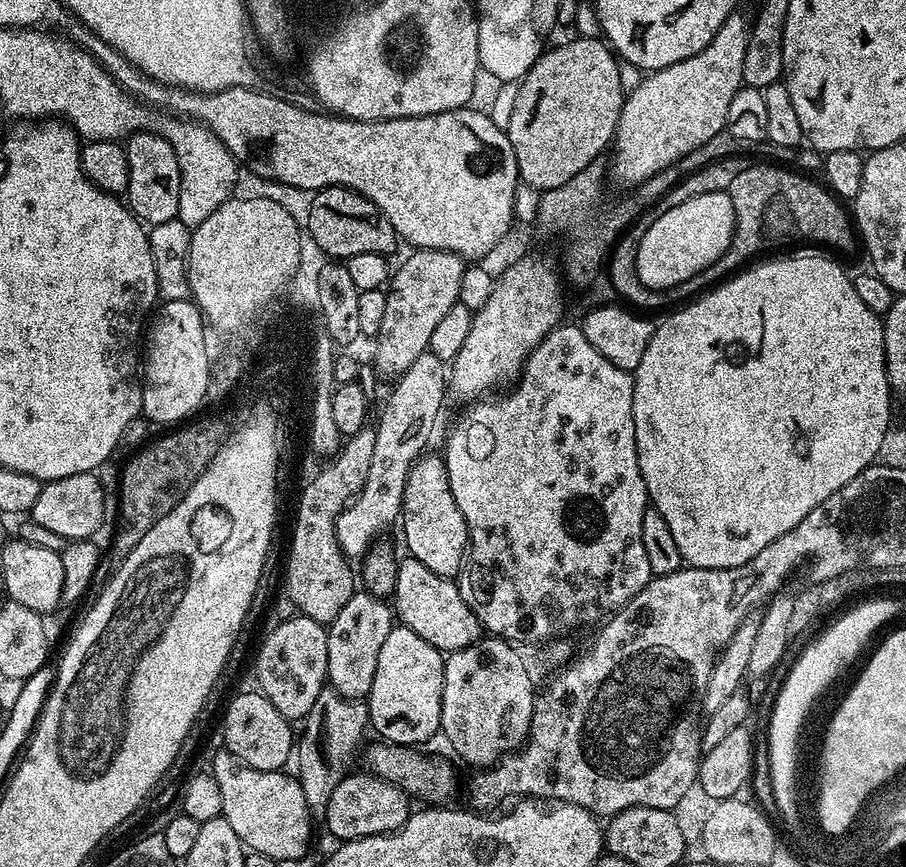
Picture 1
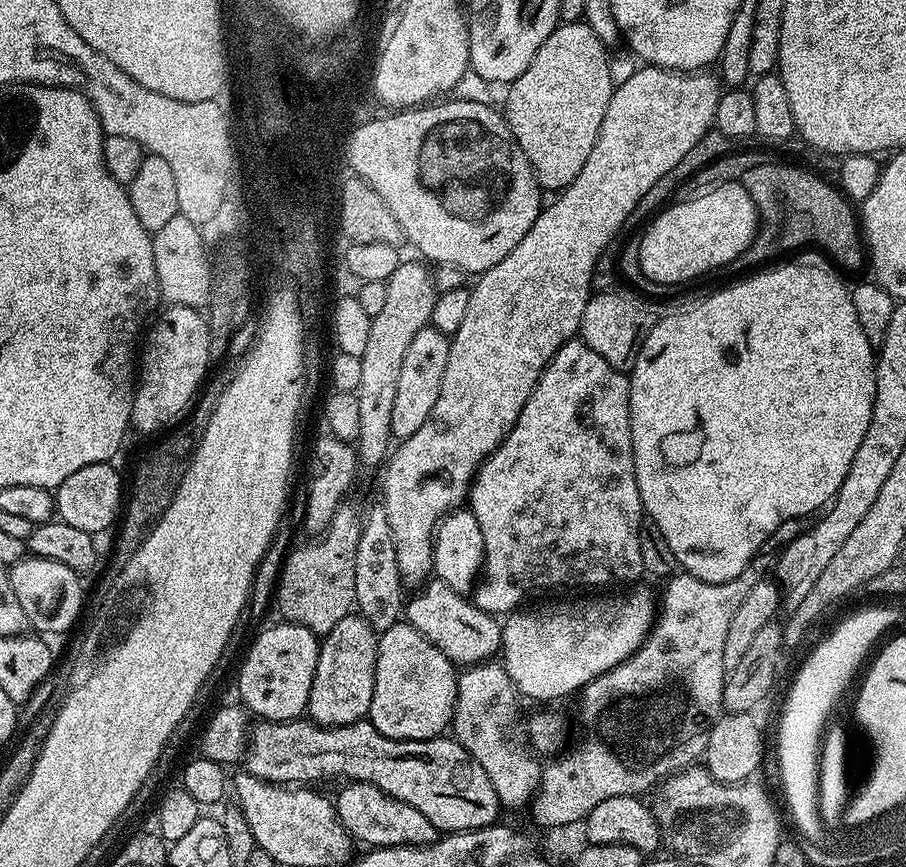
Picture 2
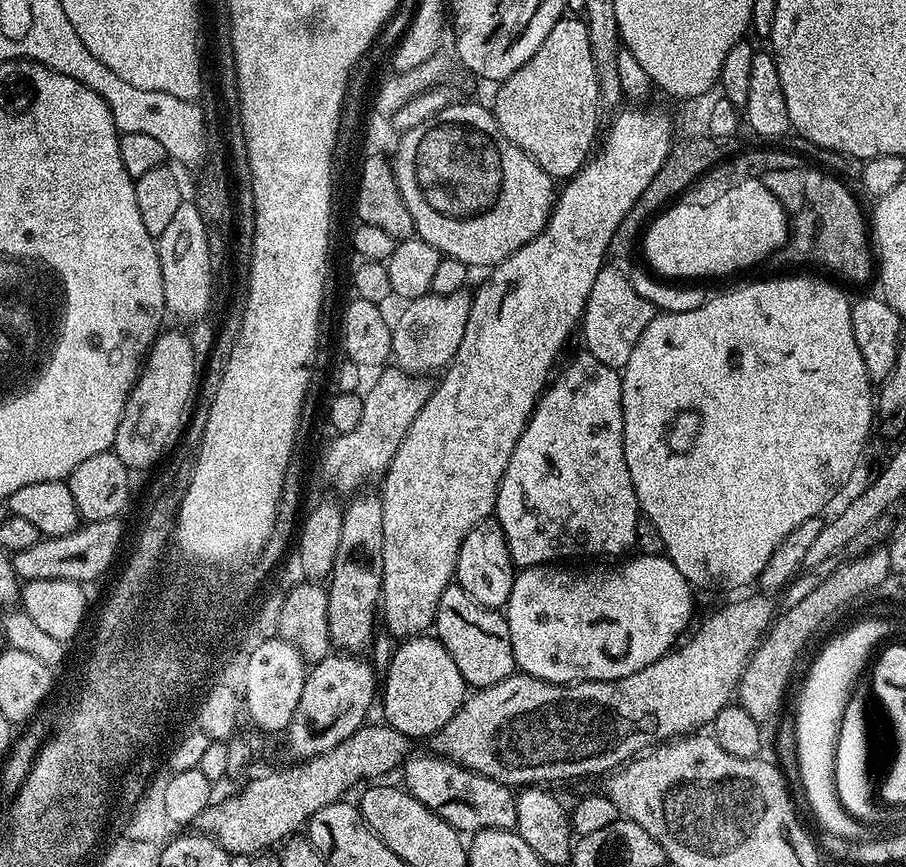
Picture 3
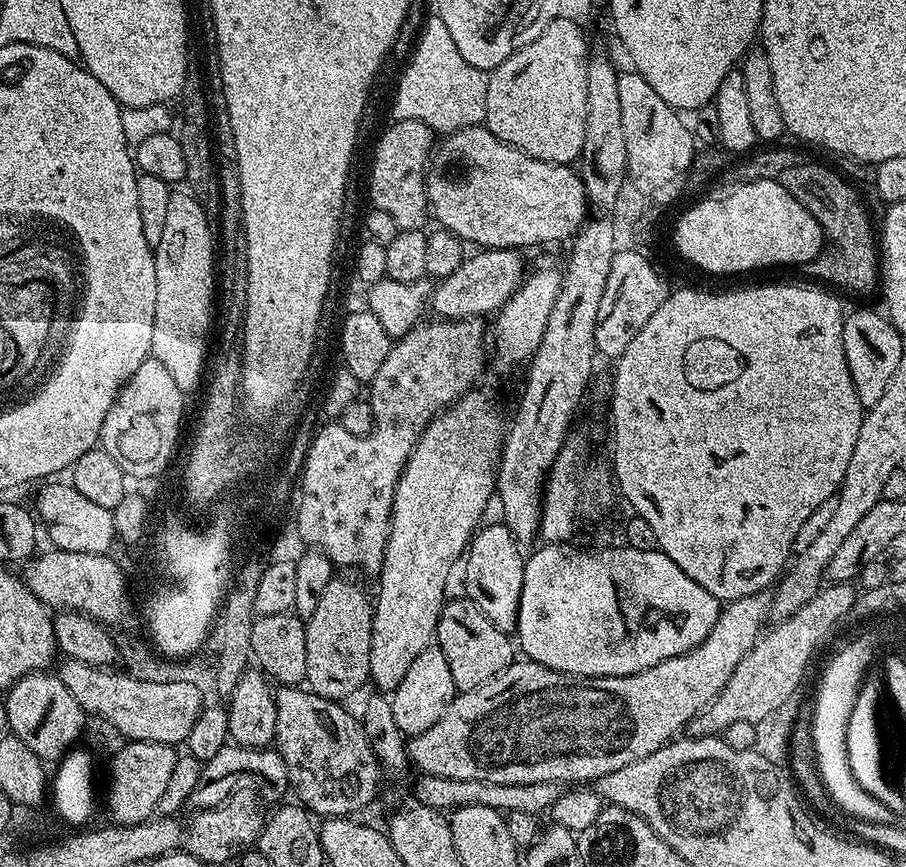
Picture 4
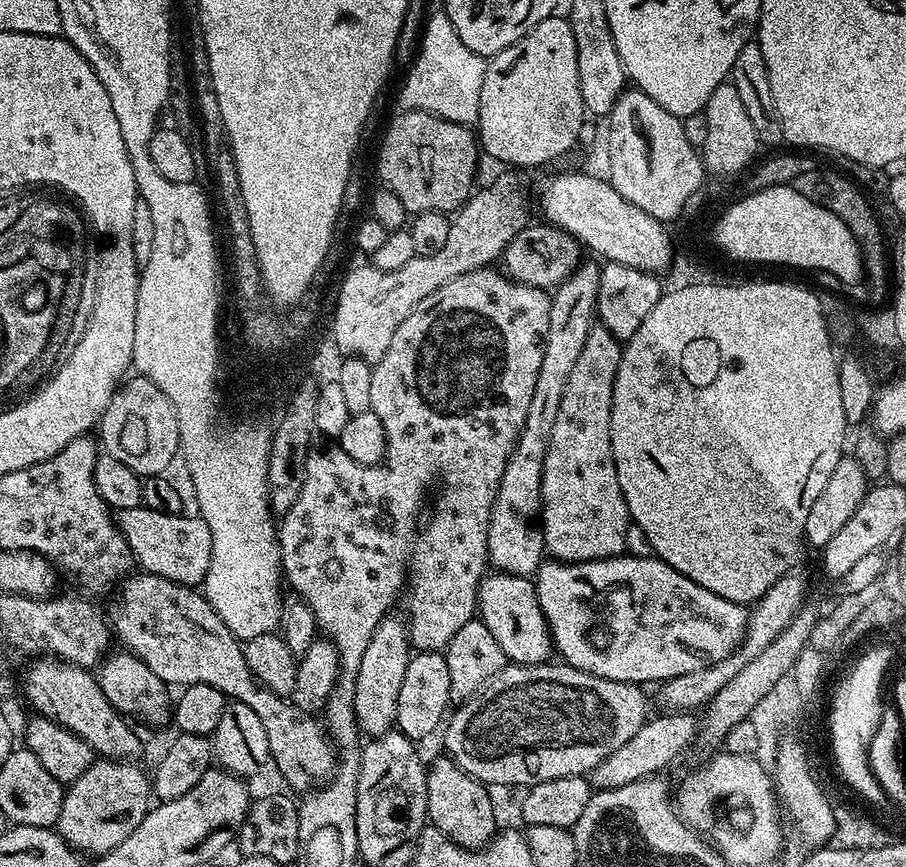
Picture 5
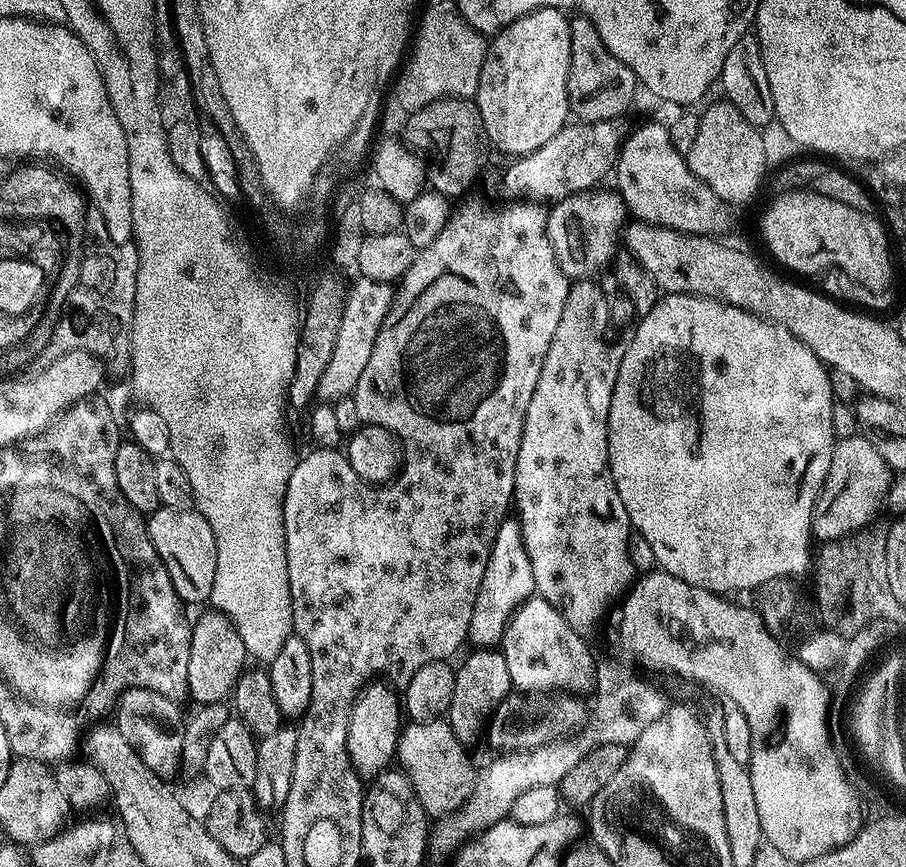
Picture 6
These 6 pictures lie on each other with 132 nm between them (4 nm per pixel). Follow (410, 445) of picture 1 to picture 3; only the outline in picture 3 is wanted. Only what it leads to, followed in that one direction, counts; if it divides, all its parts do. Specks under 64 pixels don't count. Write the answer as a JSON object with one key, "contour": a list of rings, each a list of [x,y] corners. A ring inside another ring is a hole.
{"contour":[[[467,291],[449,296],[427,295],[403,305],[400,317],[392,324],[392,354],[395,367],[409,372],[411,376],[427,377],[428,372],[439,373],[452,363],[460,345],[462,334],[466,334],[466,318],[470,318],[472,296]]]}

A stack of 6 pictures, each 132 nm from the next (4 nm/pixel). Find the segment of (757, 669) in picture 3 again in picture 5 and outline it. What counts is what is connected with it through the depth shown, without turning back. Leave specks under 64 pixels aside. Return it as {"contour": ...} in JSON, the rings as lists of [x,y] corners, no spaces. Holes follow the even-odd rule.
{"contour":[[[691,711],[659,715],[653,715],[645,720],[638,734],[634,734],[634,738],[626,742],[626,746],[618,746],[618,750],[614,750],[610,758],[602,758],[602,762],[594,766],[594,770],[590,773],[590,783],[593,789],[607,790],[618,786],[630,786],[630,782],[655,777],[667,764],[672,764],[679,758],[680,751],[692,739],[694,741],[697,739],[698,720]]]}

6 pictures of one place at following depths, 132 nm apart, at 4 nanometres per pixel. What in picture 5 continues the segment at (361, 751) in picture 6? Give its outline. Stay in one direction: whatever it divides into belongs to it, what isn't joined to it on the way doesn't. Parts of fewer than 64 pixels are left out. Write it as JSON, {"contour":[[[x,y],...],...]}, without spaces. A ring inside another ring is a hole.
{"contour":[[[385,615],[382,623],[376,627],[370,638],[370,646],[366,646],[366,654],[362,654],[362,662],[358,666],[354,698],[352,699],[352,715],[361,733],[371,738],[393,731],[398,710],[398,690],[402,690],[402,678],[406,678],[406,666],[410,659],[410,637],[408,625],[403,619],[395,620],[395,615]]]}

